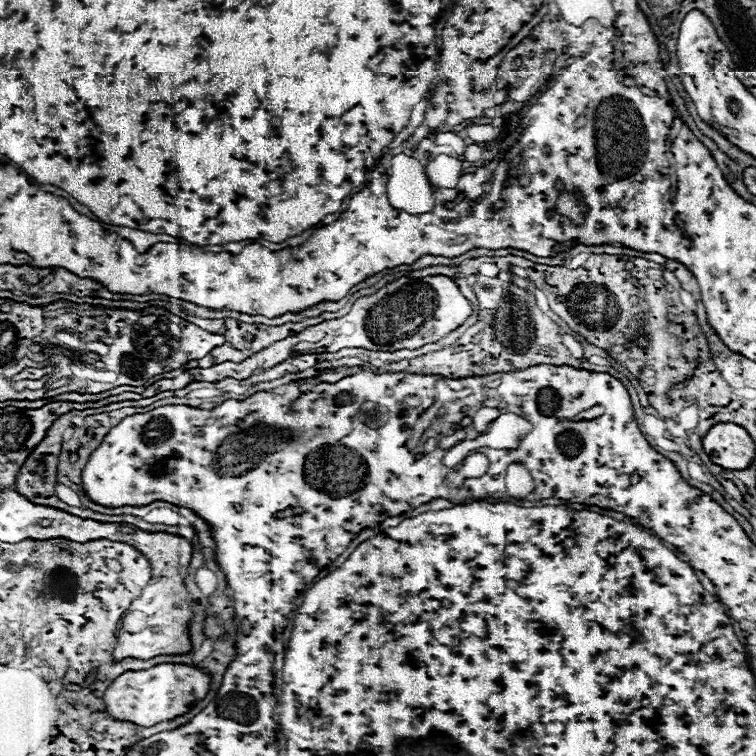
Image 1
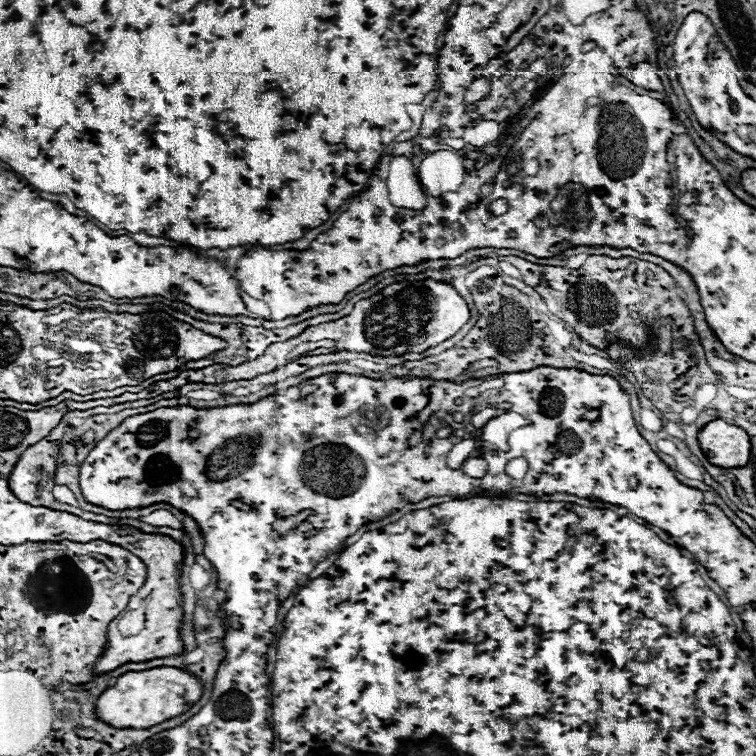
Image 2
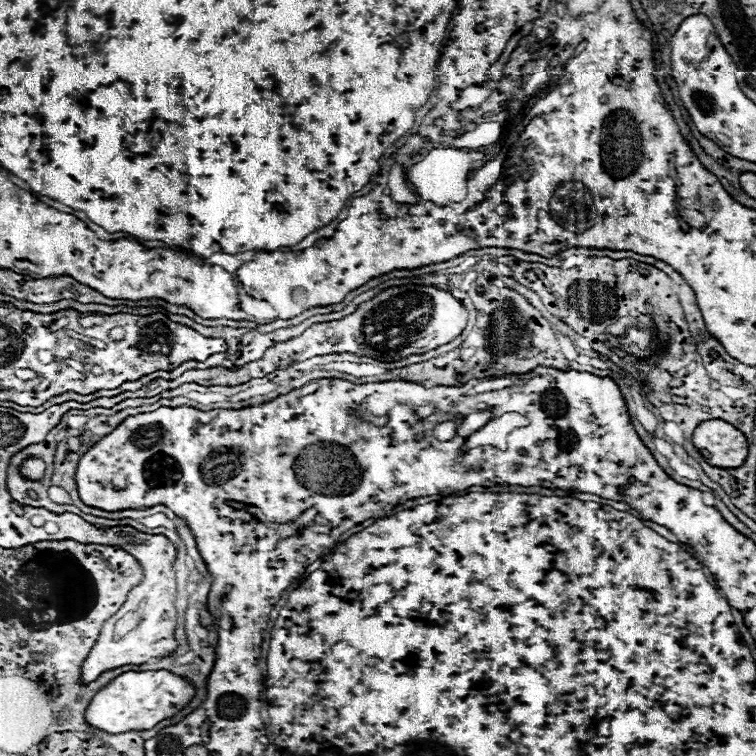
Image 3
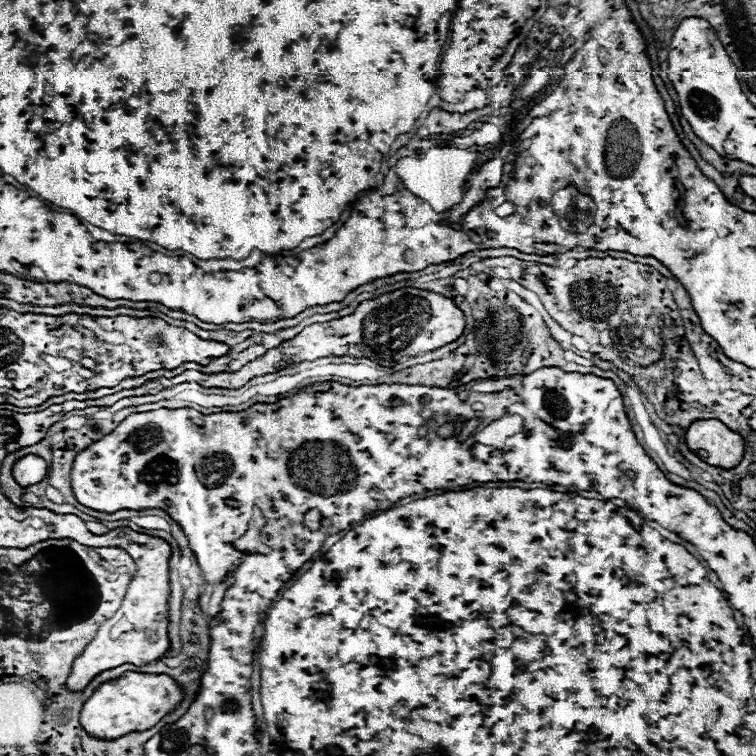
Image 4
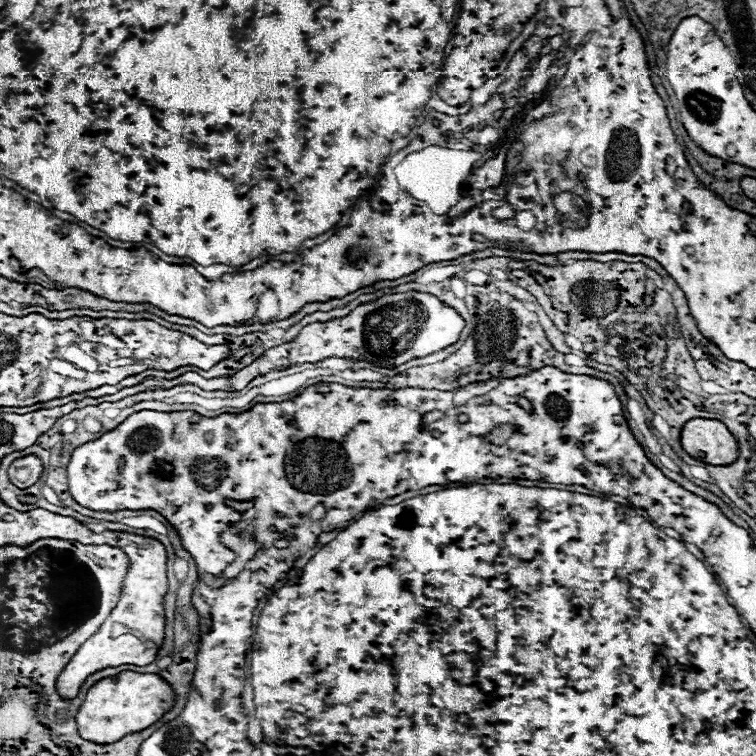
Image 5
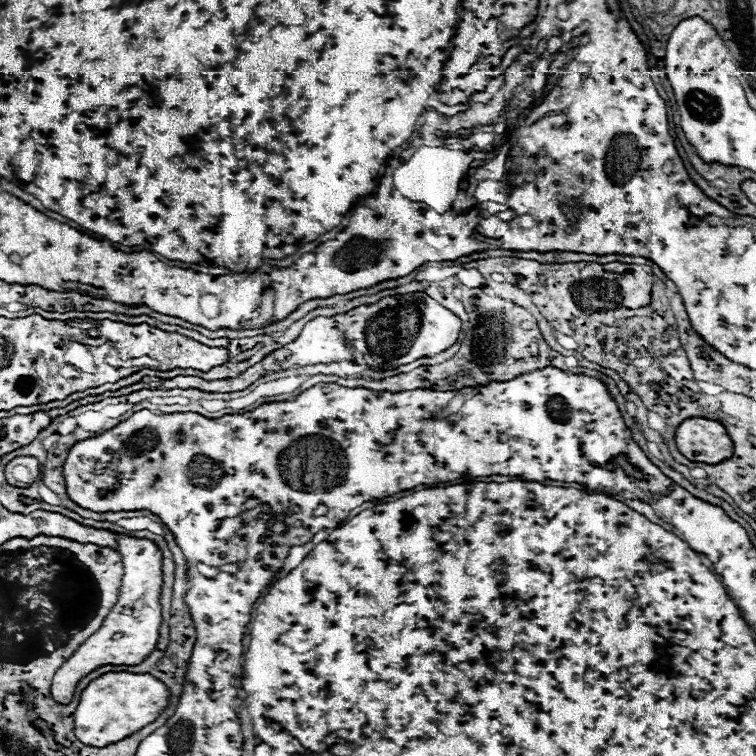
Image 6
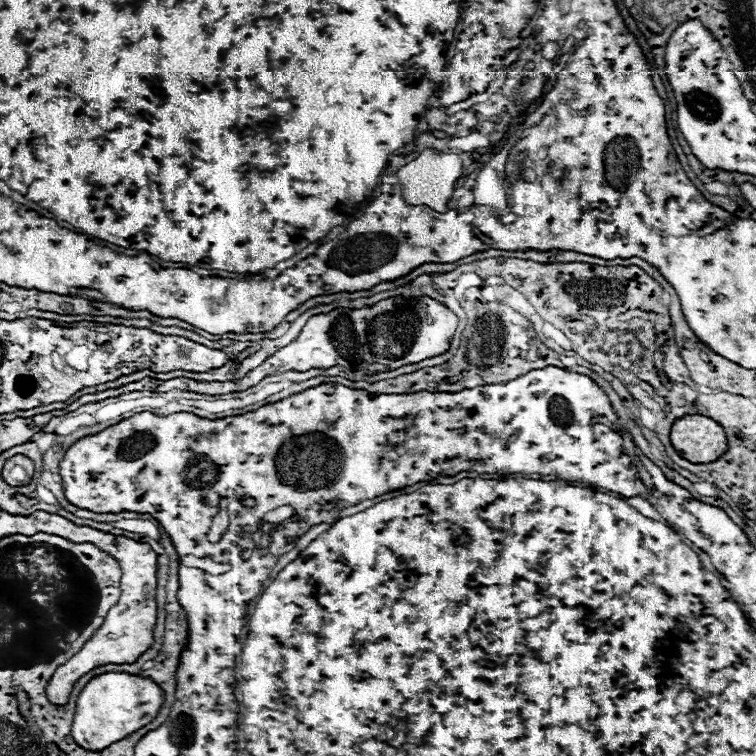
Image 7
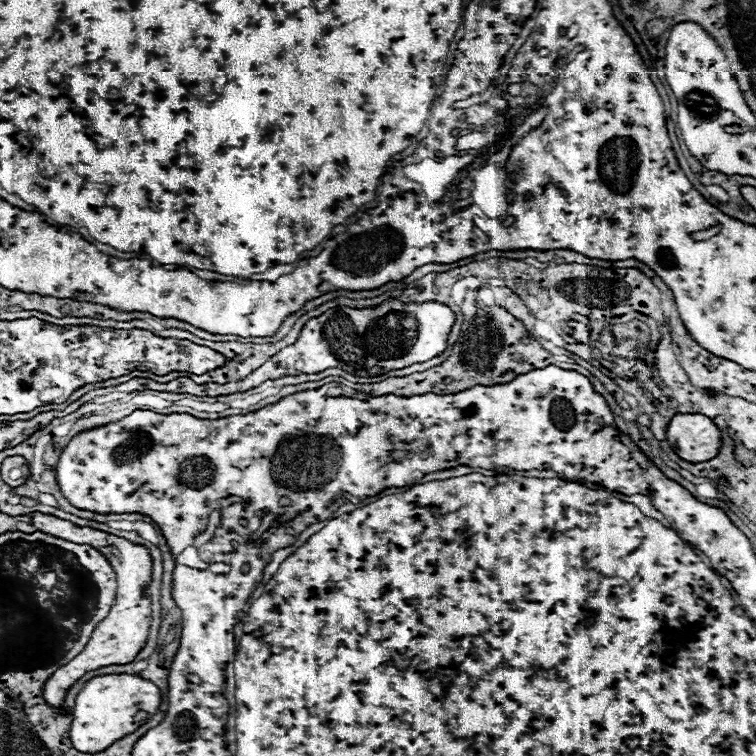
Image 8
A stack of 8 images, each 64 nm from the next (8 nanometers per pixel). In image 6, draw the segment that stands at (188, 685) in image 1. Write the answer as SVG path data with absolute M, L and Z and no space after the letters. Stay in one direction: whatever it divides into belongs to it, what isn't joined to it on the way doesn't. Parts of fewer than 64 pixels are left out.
M108 672L88 684L80 696L80 704L74 712L74 734L80 742L90 746L108 746L124 740L128 734L142 730L154 722L164 708L168 708L170 692L164 682L152 674L132 672Z

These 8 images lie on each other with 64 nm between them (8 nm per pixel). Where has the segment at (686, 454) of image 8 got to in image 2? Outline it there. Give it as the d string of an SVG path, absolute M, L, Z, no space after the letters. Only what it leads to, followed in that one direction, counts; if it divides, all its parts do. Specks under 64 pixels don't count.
M724 420L706 424L698 434L698 442L714 466L740 468L750 460L752 444L748 434L740 426L728 424Z

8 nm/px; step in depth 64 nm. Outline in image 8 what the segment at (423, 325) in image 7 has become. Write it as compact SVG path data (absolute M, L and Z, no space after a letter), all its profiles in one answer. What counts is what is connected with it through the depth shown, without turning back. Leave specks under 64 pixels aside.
M382 302L374 308L348 308L338 306L324 312L318 318L310 318L302 328L298 340L292 346L286 346L276 356L272 356L264 366L248 374L248 378L228 384L196 384L190 378L176 378L168 384L154 382L150 378L130 380L134 390L158 390L158 392L178 392L178 394L196 394L196 396L224 396L234 392L246 392L260 386L264 380L274 380L288 374L312 374L326 368L342 368L358 376L378 376L390 370L400 370L416 362L426 362L446 350L446 340L456 322L456 314L440 302Z

